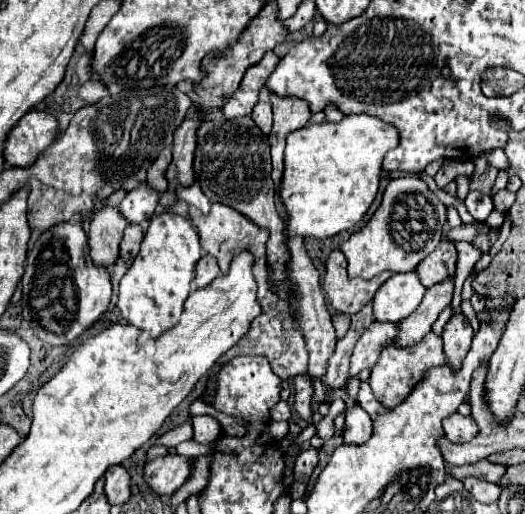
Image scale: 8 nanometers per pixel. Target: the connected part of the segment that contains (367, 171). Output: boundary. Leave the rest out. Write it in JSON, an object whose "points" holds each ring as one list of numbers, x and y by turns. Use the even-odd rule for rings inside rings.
{"points":[[366,113,346,115,340,123,324,121,288,133,284,173,276,191,288,213,286,235,324,239,360,223,376,197,382,157,394,145,398,145,398,131]]}

